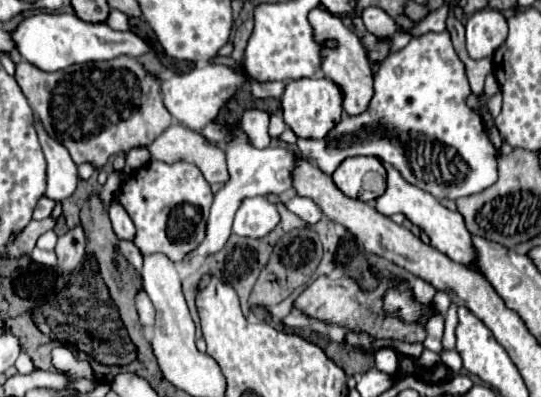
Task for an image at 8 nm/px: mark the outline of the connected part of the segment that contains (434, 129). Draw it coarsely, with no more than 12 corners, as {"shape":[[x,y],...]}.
{"shape":[[449,30],[393,52],[371,110],[297,140],[391,162],[437,200],[497,182]]}

